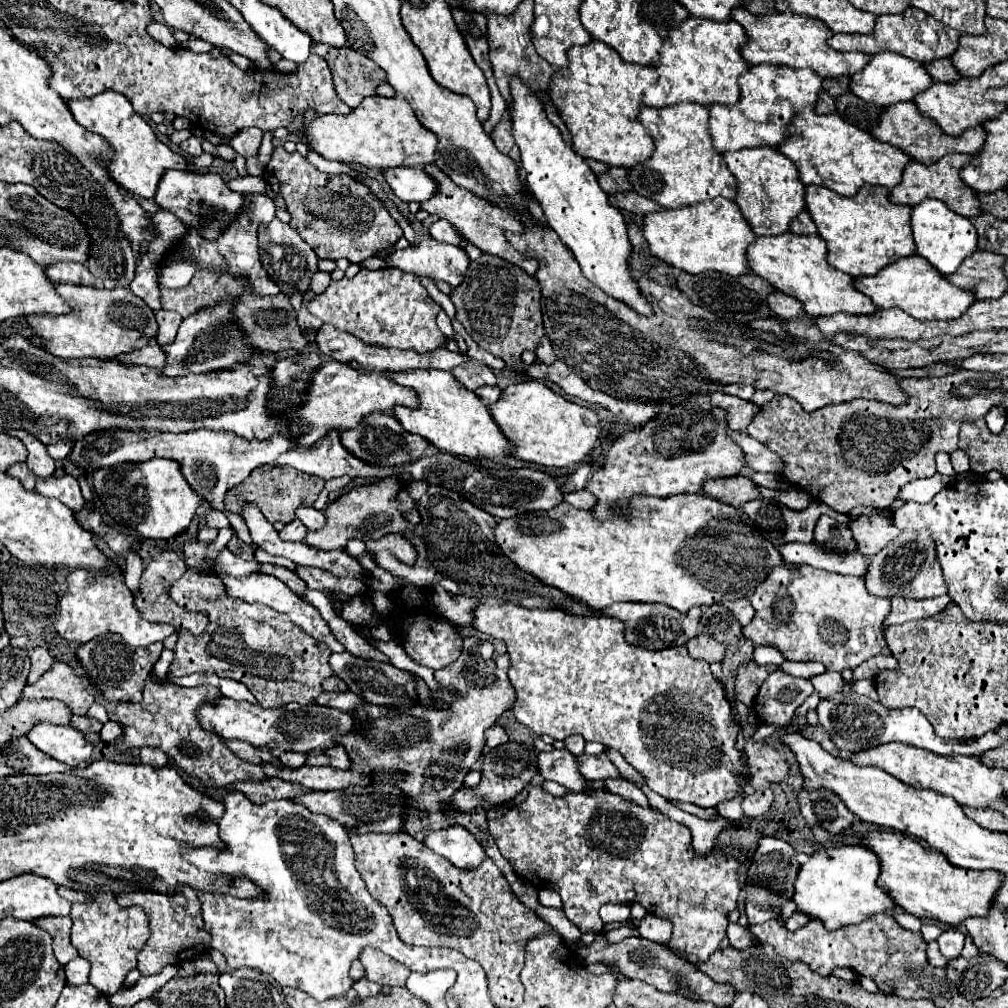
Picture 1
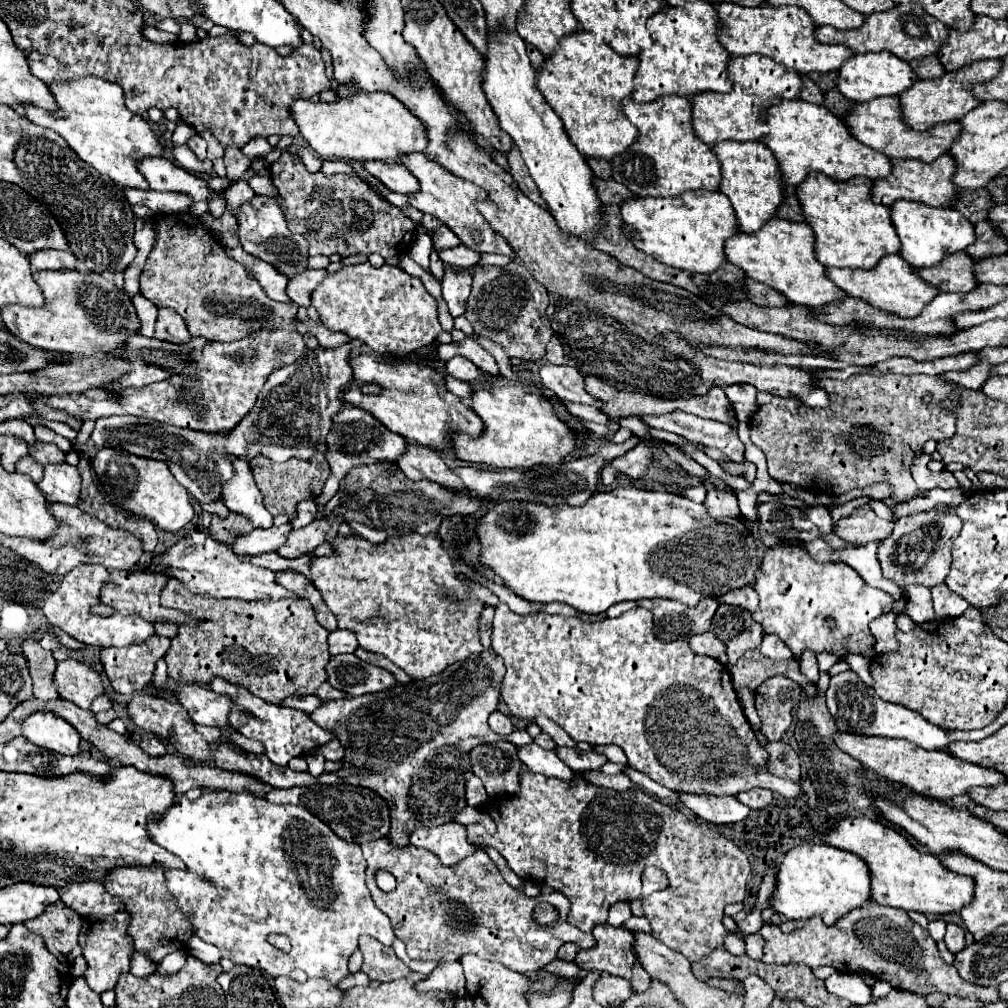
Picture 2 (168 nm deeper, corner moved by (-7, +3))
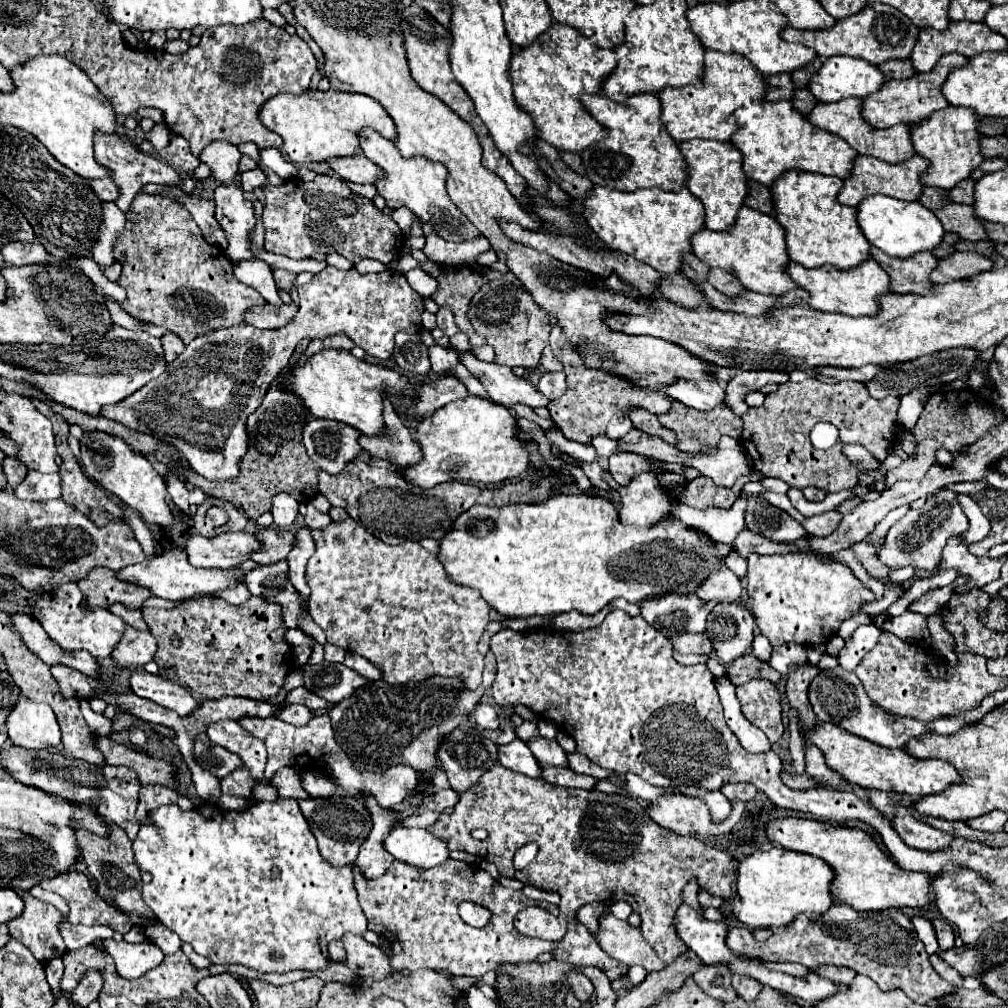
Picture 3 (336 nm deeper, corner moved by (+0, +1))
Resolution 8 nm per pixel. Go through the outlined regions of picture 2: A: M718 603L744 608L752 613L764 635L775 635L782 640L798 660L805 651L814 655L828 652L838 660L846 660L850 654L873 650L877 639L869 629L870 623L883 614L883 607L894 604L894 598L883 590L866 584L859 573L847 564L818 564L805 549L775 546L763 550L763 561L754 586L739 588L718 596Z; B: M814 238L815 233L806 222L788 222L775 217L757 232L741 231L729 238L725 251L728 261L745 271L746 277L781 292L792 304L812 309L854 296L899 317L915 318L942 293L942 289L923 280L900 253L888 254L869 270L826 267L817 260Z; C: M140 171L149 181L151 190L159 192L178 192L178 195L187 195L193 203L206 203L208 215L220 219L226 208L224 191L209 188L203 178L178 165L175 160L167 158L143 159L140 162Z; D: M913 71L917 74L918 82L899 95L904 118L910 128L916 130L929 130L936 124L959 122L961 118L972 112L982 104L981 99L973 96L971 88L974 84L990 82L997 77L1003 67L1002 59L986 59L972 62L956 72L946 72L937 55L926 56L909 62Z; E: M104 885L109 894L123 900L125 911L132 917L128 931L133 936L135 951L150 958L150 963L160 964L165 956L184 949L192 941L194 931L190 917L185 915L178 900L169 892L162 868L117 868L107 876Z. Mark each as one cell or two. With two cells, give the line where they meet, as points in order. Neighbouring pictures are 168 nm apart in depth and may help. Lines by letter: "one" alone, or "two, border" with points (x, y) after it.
A: two, border (753, 586), (757, 594), (758, 606), (755, 611), (751, 612)
B: two, border (827, 267), (826, 275), (848, 295)
C: one
D: two, border (946, 73), (939, 77), (918, 79)
E: one

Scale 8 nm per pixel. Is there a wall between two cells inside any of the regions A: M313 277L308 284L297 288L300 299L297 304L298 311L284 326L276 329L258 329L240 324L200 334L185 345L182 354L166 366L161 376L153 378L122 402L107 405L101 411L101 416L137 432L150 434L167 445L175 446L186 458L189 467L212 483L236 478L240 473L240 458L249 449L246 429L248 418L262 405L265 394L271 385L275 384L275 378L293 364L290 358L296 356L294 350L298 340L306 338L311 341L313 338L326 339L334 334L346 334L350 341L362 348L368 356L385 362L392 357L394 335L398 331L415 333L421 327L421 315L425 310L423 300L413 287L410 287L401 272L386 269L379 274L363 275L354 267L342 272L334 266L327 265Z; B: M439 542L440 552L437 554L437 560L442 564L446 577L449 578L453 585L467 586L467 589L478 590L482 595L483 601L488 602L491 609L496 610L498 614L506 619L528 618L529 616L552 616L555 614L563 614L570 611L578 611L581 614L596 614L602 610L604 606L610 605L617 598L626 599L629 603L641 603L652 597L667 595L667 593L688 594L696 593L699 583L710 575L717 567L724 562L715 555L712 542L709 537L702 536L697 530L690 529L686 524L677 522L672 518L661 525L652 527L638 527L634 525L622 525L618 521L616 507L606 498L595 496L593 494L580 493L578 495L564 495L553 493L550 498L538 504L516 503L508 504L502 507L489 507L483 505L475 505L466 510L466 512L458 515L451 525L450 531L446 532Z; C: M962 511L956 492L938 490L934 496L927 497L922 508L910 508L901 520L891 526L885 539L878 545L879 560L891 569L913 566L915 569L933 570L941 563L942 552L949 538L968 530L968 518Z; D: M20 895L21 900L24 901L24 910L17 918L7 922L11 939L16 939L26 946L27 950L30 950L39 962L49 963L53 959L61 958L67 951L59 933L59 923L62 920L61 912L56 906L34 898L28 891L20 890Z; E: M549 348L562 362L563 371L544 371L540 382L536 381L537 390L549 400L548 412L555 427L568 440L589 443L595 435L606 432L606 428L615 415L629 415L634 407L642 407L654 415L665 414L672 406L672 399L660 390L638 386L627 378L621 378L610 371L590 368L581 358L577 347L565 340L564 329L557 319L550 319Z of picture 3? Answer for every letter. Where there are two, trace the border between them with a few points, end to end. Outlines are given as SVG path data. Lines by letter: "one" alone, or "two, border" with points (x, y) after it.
A: one
B: one
C: one
D: one
E: two, border (563, 371), (566, 382), (565, 392), (549, 401)

